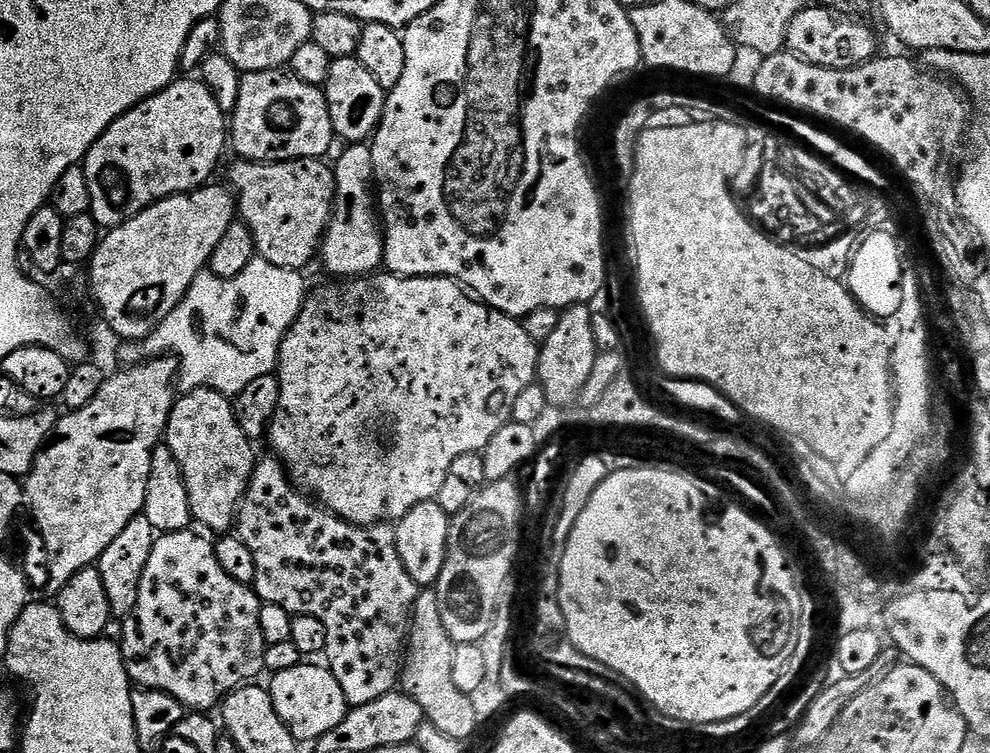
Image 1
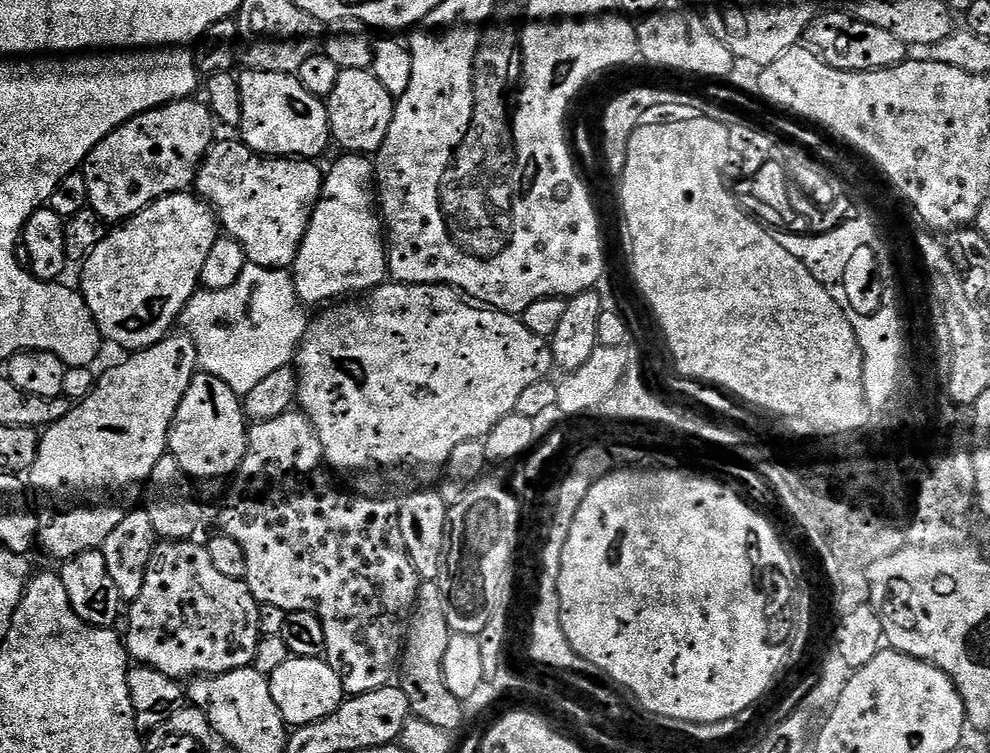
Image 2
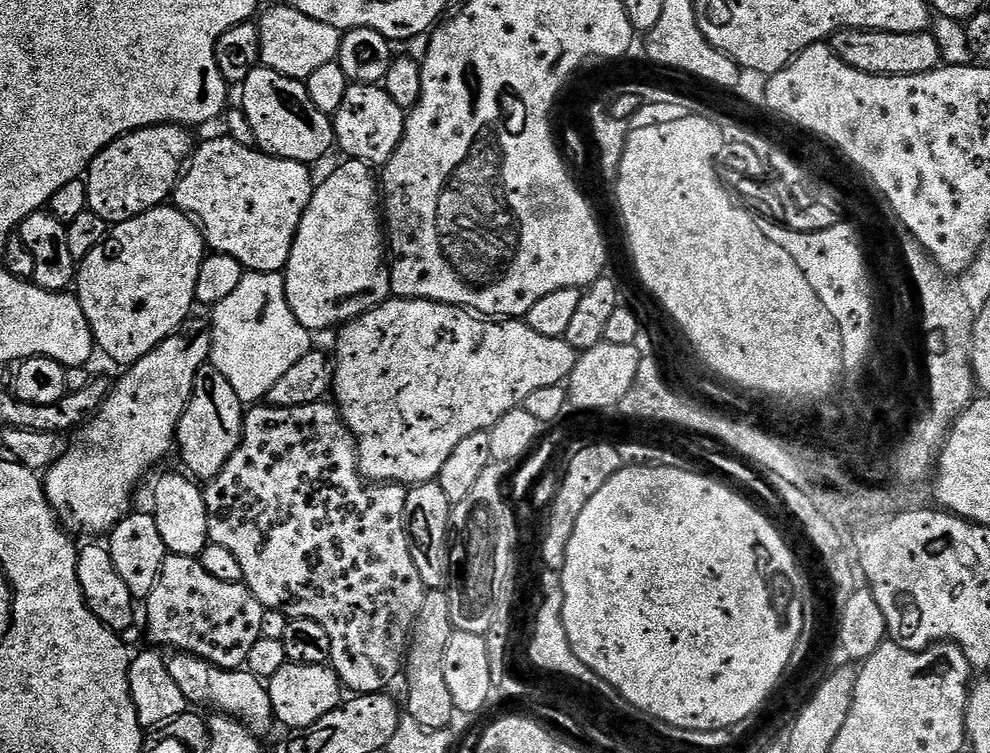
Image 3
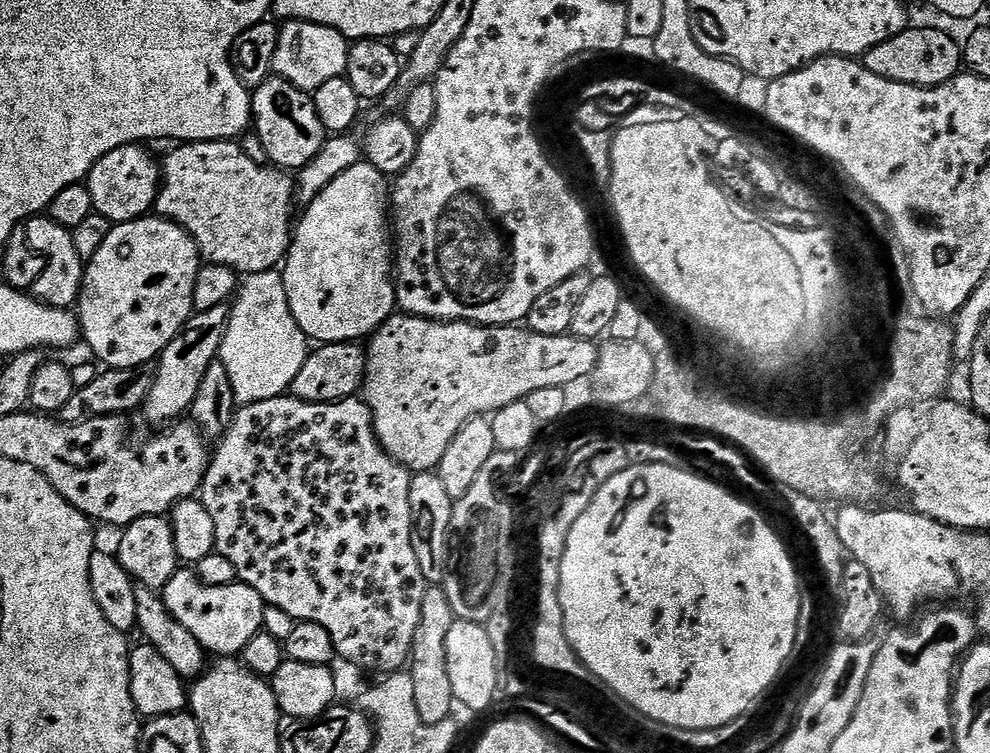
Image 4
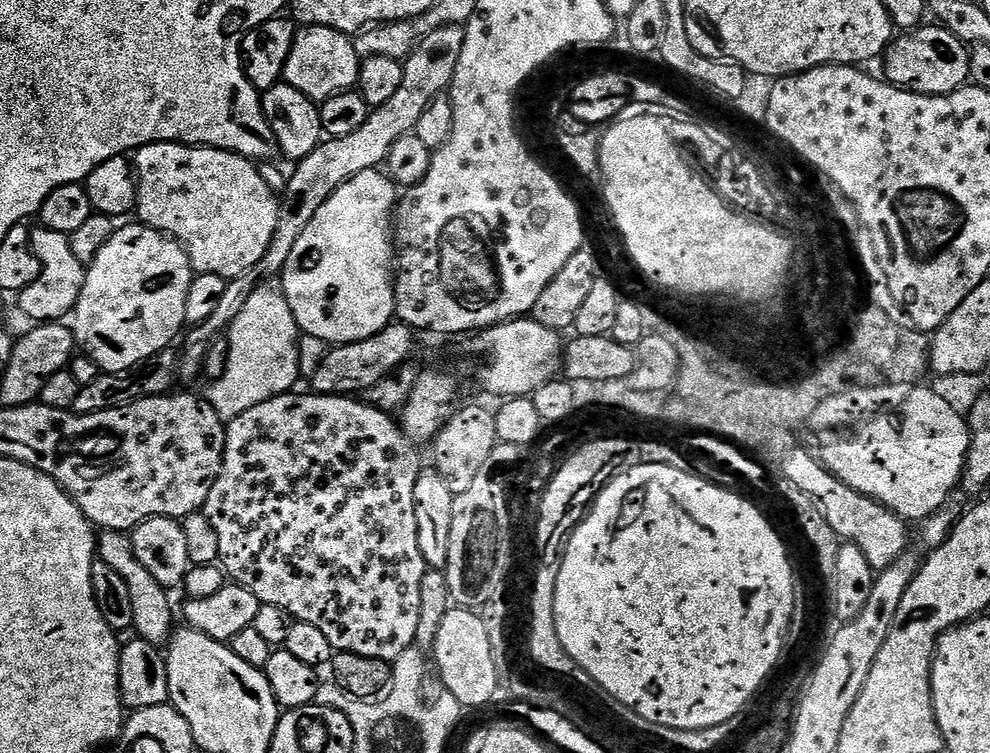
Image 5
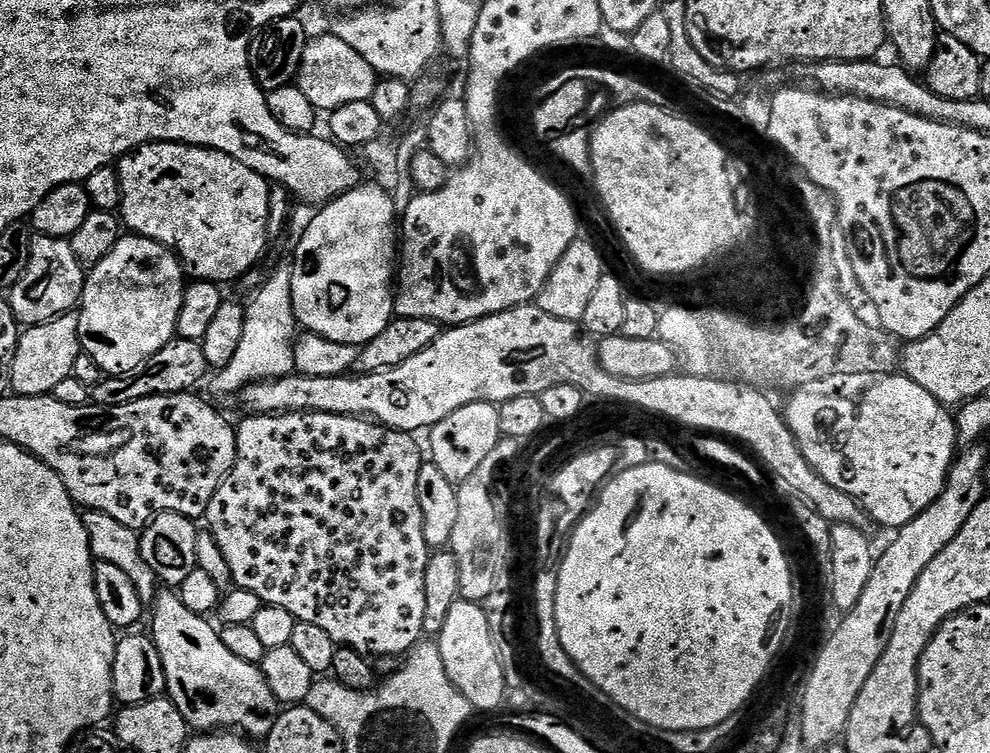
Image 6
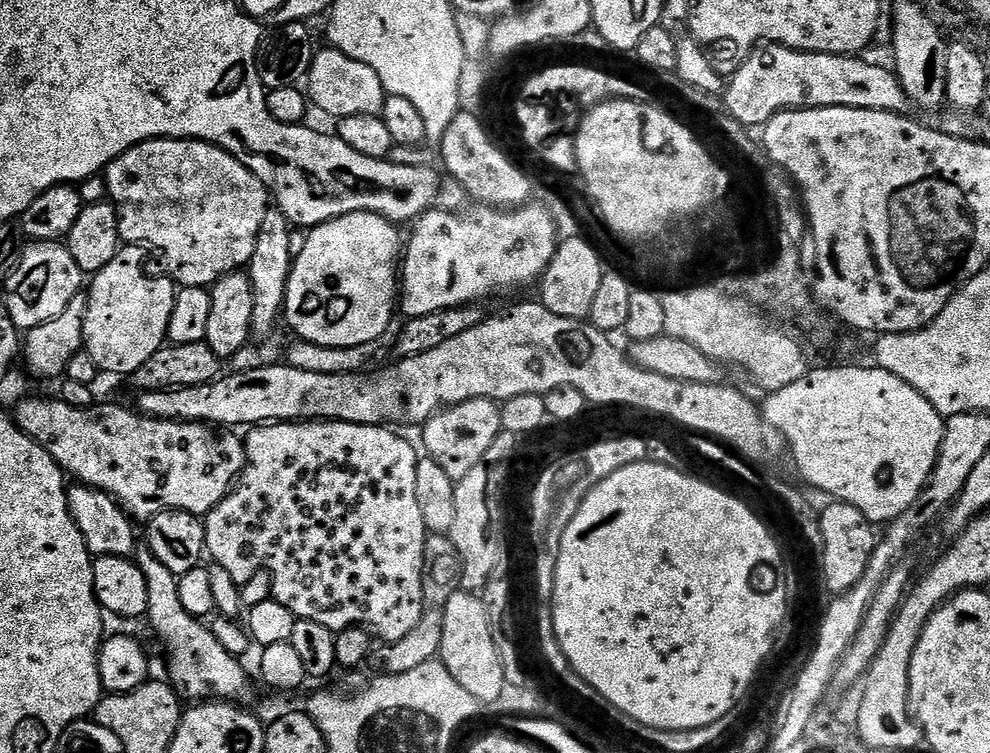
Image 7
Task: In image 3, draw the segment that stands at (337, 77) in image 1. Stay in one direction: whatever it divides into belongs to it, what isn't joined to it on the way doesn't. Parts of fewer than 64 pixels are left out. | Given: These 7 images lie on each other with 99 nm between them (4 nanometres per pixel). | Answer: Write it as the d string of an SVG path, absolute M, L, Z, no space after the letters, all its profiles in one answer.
M349 83L346 98L334 117L336 144L349 160L382 166L394 154L394 150L398 150L398 142L402 142L405 119L405 109L400 108L390 94L386 94L383 86Z

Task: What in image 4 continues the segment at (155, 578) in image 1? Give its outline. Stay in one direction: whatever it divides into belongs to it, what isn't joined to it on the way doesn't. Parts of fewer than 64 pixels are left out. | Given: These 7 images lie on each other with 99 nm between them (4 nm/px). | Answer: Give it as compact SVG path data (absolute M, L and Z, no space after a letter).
M184 566L176 571L170 582L166 582L162 595L166 610L170 610L170 614L182 622L194 638L198 638L205 653L212 655L213 652L216 658L239 657L246 642L250 642L250 638L254 638L264 627L262 594L239 582L230 586L206 586L206 582L199 580L191 567Z

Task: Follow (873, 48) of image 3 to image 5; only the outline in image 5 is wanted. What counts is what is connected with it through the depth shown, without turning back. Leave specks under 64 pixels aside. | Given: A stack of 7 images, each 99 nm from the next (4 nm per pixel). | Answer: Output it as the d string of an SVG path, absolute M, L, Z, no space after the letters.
M921 26L897 35L882 57L883 79L923 96L945 96L965 87L970 80L969 45L957 38L949 28L935 27Z

